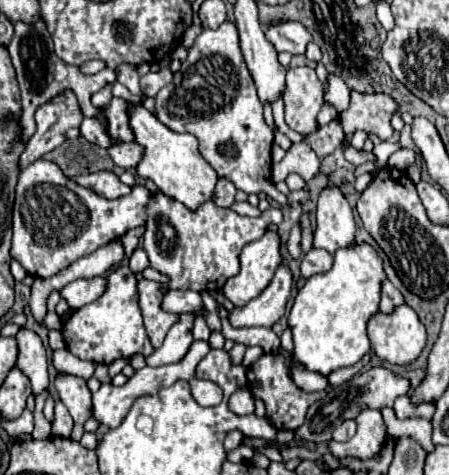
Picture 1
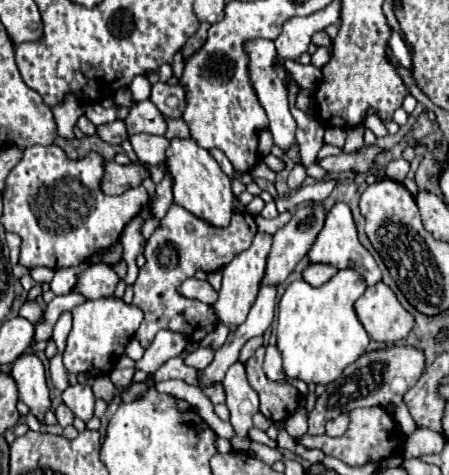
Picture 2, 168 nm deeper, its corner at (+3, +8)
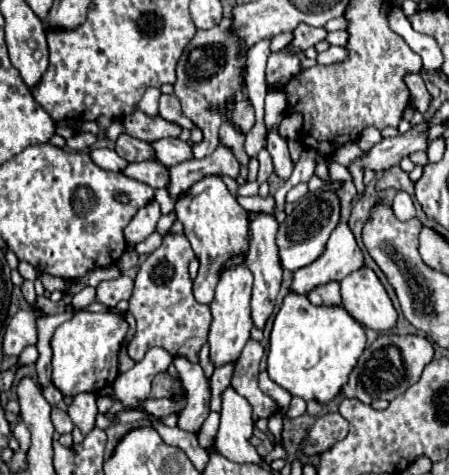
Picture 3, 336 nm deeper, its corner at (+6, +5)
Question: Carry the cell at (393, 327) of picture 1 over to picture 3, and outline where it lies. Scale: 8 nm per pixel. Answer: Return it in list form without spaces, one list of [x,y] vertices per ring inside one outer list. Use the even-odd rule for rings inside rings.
[[[368,267],[354,271],[346,279],[342,279],[342,307],[366,329],[374,331],[390,331],[396,325],[398,313],[376,277],[376,273]]]

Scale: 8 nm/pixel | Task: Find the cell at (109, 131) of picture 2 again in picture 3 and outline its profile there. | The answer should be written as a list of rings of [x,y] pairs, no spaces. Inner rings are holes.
[[[120,133],[120,137],[116,139],[116,153],[120,157],[124,157],[126,161],[146,161],[152,159],[152,147],[148,147],[146,141],[134,139],[126,133]]]

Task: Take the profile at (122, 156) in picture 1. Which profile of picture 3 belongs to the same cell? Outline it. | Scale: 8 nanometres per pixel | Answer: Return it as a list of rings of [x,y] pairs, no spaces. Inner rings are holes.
[[[158,139],[150,145],[154,151],[154,161],[162,163],[164,167],[172,167],[172,165],[178,165],[186,159],[192,159],[190,145],[180,139]]]

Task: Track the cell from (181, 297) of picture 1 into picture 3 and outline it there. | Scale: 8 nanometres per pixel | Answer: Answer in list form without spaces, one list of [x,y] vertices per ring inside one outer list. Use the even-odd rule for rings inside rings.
[[[206,175],[190,185],[176,201],[176,217],[184,225],[184,233],[200,261],[198,277],[194,279],[194,297],[198,303],[208,305],[214,299],[214,287],[222,263],[234,253],[248,249],[248,213],[236,203],[236,197],[226,189],[220,175]]]

